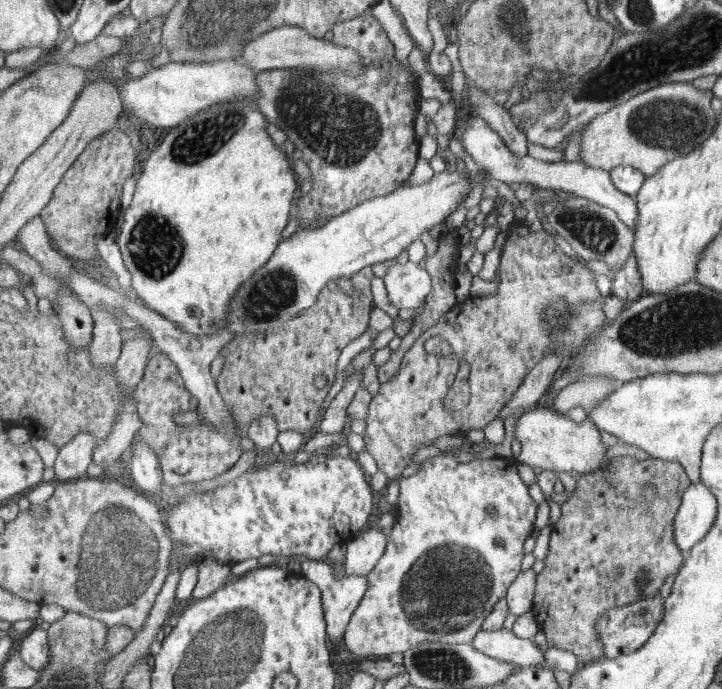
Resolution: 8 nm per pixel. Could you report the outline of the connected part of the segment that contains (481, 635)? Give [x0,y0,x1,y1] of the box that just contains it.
[473,629,548,668]

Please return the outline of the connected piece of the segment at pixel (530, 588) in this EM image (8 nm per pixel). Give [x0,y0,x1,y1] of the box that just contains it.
[506,568,537,618]

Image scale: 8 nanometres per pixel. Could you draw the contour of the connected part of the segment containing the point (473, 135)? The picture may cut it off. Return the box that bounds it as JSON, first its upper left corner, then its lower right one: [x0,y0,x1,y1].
[455,116,639,230]

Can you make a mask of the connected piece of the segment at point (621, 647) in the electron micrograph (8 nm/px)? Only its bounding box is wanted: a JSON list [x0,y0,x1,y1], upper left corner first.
[597,595,665,659]

